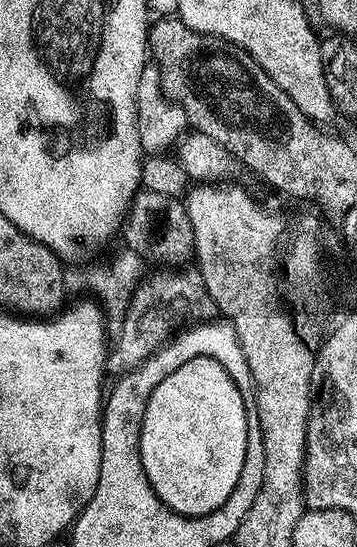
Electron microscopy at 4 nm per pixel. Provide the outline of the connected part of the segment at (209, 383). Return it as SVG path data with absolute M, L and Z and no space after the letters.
M198 359L150 391L150 400L142 414L139 456L142 457L143 471L155 495L175 514L201 518L217 511L228 497L235 494L242 465L245 464L250 414L240 388L214 361Z

